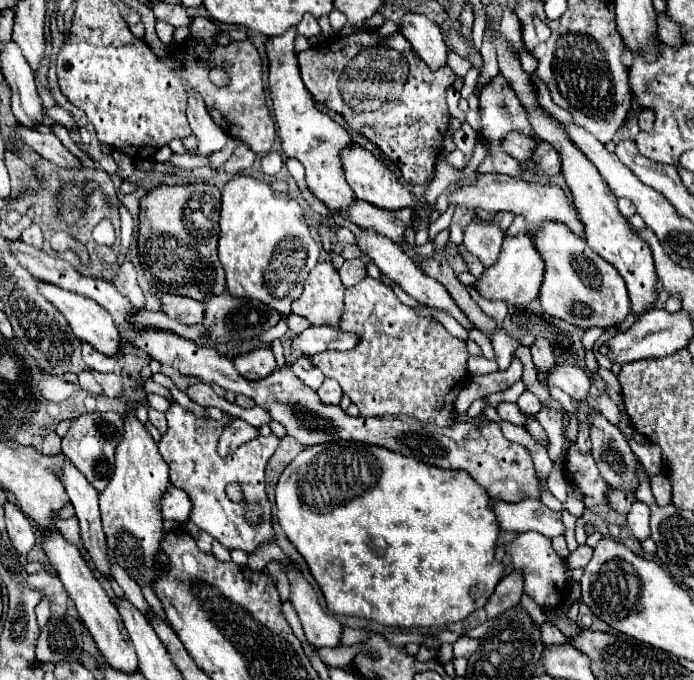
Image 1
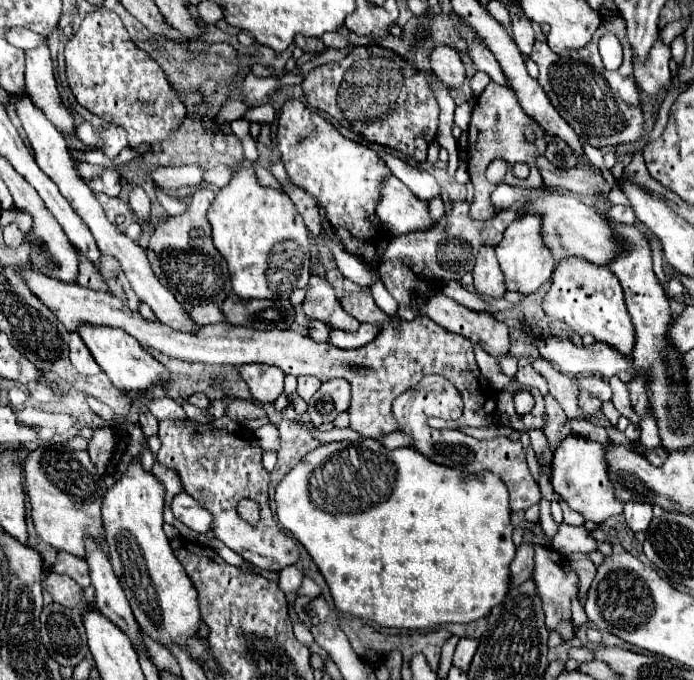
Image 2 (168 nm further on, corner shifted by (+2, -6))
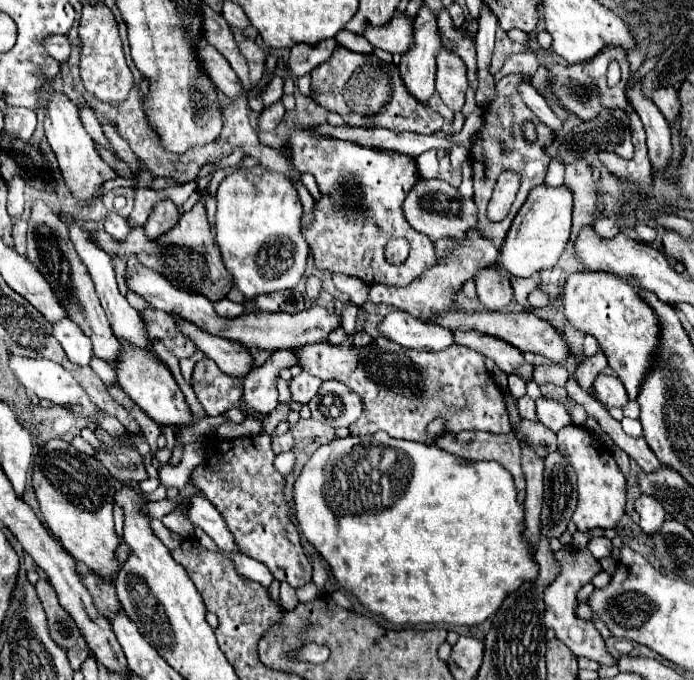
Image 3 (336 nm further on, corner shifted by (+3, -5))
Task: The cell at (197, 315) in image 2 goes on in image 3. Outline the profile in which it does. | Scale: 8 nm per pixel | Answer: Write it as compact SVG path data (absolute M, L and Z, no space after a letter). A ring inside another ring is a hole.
M225 298L225 300L219 300L219 302L215 304L215 312L217 312L219 316L225 316L225 318L237 318L237 316L241 316L245 310L243 310L241 304L231 302L229 298Z

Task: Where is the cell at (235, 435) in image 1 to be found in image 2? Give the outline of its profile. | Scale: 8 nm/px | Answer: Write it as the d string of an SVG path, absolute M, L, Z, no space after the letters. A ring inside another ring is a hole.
M266 423L266 425L262 425L260 429L256 429L256 431L254 431L254 439L258 441L258 445L260 445L264 451L268 451L268 449L276 451L276 449L278 449L278 429L276 429L272 423Z

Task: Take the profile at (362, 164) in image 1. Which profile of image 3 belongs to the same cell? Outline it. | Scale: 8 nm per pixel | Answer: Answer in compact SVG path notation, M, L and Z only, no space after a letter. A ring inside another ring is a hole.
M419 180L413 190L405 198L405 218L407 222L421 234L429 236L429 240L437 238L453 238L463 240L465 232L477 228L477 206L473 198L461 198L457 188L443 180Z

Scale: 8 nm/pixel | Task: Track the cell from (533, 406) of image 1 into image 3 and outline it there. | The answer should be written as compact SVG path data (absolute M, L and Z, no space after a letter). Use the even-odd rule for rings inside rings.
M529 396L519 398L519 414L521 414L521 418L525 418L525 420L537 422L537 414L535 414L535 400L531 400Z

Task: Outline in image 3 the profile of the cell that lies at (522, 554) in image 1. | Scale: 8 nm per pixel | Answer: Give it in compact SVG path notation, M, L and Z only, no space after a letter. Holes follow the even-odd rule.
M563 548L559 552L555 552L555 558L561 564L561 572L559 576L547 586L545 590L545 626L553 628L557 638L567 644L567 648L577 654L577 656L585 656L591 658L599 664L617 664L617 658L613 658L613 654L607 650L605 640L601 638L601 634L597 632L595 624L591 620L583 620L579 618L577 612L577 592L589 584L593 580L595 574L601 572L601 564L599 560L595 560L589 552L589 548Z

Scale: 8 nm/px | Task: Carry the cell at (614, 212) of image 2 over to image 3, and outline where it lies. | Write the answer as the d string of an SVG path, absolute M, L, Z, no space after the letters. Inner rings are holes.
M601 216L593 224L595 232L603 240L611 240L611 236L619 234L619 218L617 216Z

